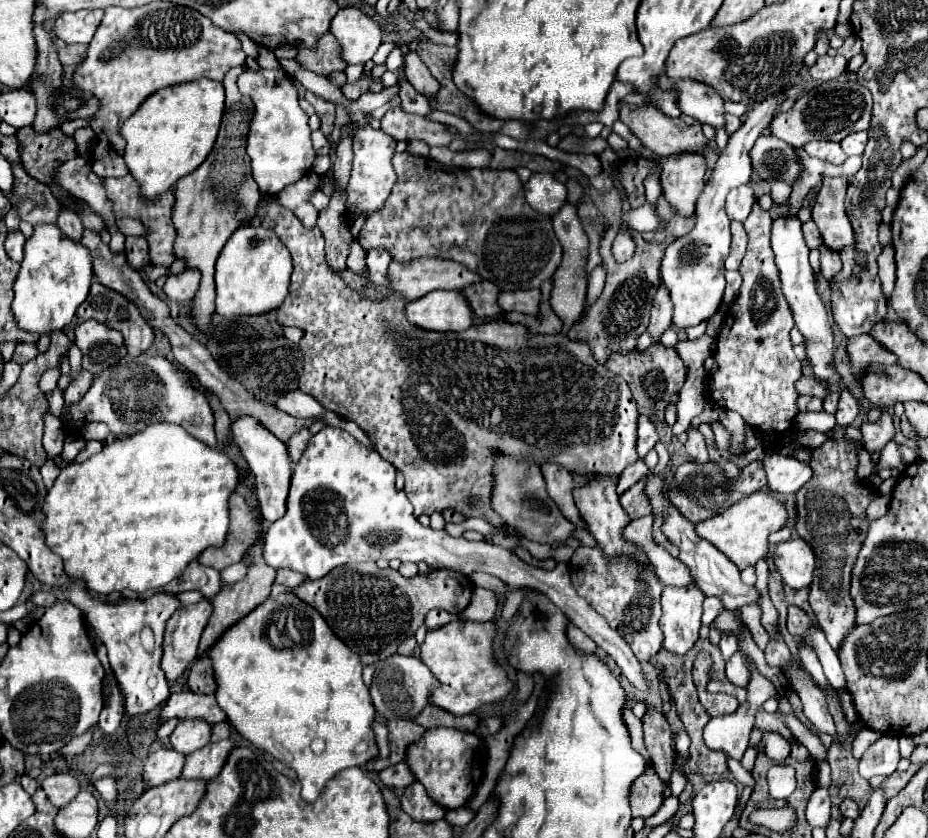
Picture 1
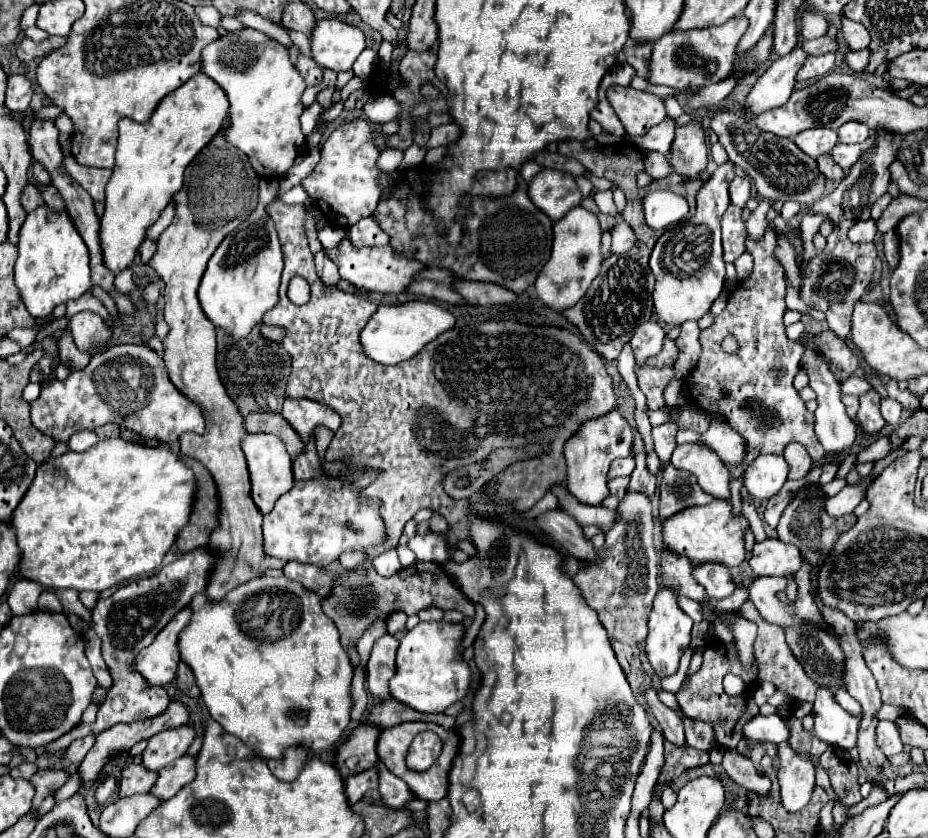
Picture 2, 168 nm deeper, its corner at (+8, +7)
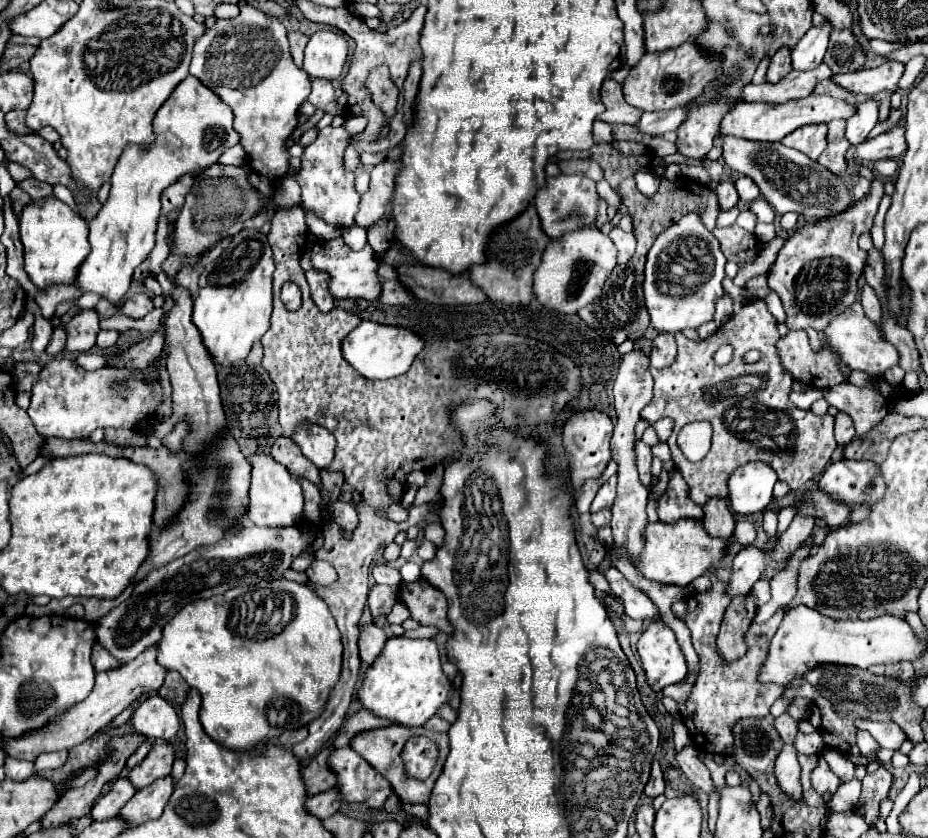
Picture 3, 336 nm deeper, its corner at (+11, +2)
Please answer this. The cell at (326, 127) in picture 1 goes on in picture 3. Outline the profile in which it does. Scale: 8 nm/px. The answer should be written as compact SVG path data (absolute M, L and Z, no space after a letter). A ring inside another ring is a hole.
M291 33L289 35L289 45L291 45L291 55L293 55L293 61L297 67L301 67L301 55L303 55L303 49L307 45L307 35L301 35L301 33Z

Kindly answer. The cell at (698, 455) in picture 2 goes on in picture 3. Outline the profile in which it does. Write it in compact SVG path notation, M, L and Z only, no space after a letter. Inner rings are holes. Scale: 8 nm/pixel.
M709 499L709 503L705 503L703 511L705 511L703 523L705 523L707 533L713 535L713 537L729 539L731 533L733 533L735 519L729 511L727 499Z

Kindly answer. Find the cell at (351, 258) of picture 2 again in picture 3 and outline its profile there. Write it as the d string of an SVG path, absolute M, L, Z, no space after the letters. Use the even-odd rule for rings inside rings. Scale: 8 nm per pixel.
M331 239L331 241L317 241L311 249L311 263L317 271L327 271L331 275L329 291L333 297L339 299L379 299L381 295L381 281L379 281L379 259L373 253L369 245L365 245L361 251L349 249L343 239Z

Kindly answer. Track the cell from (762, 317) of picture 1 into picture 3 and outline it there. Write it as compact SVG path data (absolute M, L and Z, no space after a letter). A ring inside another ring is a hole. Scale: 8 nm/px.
M755 299L747 301L741 311L733 313L727 323L723 323L711 337L703 341L691 341L677 333L675 339L679 351L675 363L667 369L651 369L655 379L653 399L641 411L641 415L649 423L655 423L663 417L675 419L675 429L667 443L671 447L675 467L689 485L691 499L699 505L711 497L727 497L729 475L749 461L763 461L771 465L779 479L785 481L793 491L813 479L819 479L831 461L831 455L837 447L833 439L833 417L829 413L819 417L811 411L797 409L791 403L789 393L793 377L781 367L781 359L775 347L779 337L777 319L767 311L765 301ZM725 343L735 347L735 355L729 365L719 367L713 361L713 353ZM751 349L761 351L761 359L757 363L745 363L743 359ZM741 375L765 377L765 385L749 389L749 399L737 397L735 385L717 385ZM691 421L709 421L713 425L711 451L699 463L691 463L687 457L683 457L677 445L677 433ZM749 429L753 429L755 435L749 435Z

